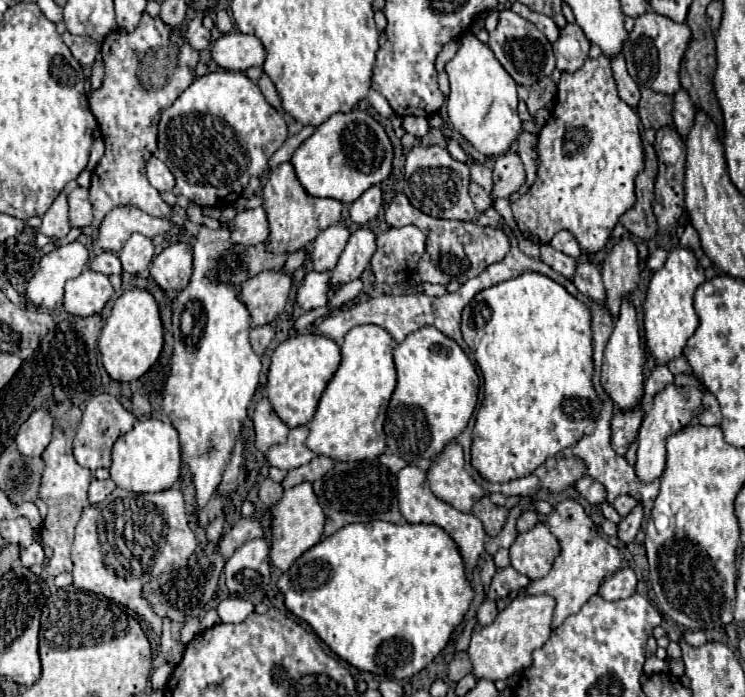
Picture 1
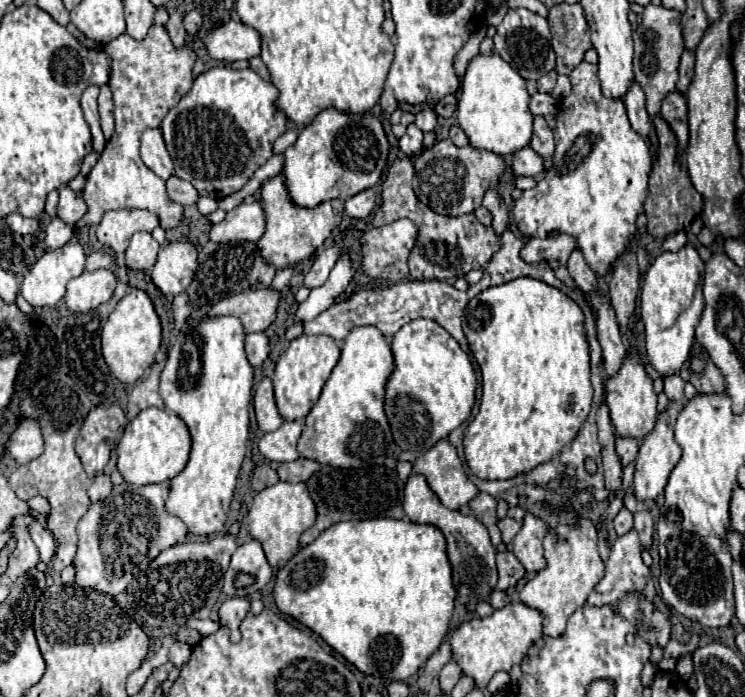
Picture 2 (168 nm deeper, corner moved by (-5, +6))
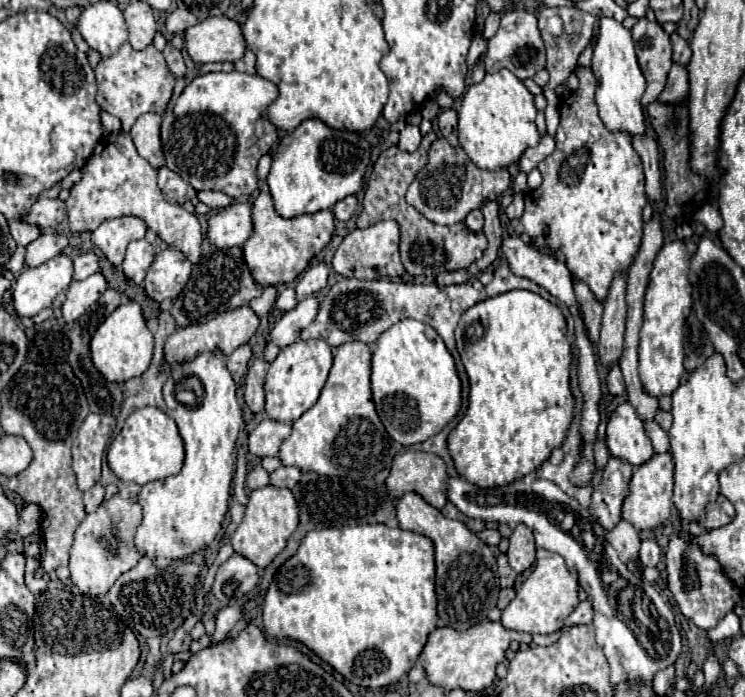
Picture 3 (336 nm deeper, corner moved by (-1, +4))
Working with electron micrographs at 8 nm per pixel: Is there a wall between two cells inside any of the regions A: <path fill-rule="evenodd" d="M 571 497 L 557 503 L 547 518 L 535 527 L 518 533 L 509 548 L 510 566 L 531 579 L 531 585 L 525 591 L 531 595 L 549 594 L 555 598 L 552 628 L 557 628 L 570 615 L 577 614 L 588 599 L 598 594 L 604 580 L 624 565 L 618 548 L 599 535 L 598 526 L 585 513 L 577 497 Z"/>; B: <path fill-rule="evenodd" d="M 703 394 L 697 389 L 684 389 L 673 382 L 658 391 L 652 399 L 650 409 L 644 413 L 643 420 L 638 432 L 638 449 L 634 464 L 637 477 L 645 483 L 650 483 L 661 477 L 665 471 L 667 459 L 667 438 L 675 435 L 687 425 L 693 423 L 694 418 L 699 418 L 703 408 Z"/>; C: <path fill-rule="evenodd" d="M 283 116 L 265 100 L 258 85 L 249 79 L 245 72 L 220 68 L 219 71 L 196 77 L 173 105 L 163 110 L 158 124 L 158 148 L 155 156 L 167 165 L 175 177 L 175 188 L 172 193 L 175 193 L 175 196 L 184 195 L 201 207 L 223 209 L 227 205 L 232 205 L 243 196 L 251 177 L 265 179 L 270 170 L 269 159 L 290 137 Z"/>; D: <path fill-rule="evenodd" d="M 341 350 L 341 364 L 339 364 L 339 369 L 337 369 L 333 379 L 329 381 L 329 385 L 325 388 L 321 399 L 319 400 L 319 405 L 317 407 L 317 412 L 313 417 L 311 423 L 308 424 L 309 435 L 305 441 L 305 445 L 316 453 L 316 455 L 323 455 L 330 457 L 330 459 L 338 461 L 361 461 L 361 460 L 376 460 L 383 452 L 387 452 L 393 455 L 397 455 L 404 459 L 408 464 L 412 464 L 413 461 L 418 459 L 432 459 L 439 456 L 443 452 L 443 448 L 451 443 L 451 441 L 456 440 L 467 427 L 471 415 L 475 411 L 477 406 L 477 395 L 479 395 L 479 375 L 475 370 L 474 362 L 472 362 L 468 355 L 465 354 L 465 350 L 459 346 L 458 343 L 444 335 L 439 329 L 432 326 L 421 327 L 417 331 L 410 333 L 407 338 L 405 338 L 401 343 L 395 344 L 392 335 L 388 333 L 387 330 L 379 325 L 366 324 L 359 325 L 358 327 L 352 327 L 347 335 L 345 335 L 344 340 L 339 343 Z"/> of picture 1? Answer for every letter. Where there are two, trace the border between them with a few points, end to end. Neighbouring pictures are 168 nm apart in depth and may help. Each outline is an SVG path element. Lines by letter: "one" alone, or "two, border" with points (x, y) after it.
A: two, border (545, 520), (548, 529), (558, 541), (559, 551), (548, 571), (531, 582)
B: one
C: one
D: two, border (395, 344), (392, 350), (392, 357), (396, 382), (386, 407), (383, 423), (386, 451)

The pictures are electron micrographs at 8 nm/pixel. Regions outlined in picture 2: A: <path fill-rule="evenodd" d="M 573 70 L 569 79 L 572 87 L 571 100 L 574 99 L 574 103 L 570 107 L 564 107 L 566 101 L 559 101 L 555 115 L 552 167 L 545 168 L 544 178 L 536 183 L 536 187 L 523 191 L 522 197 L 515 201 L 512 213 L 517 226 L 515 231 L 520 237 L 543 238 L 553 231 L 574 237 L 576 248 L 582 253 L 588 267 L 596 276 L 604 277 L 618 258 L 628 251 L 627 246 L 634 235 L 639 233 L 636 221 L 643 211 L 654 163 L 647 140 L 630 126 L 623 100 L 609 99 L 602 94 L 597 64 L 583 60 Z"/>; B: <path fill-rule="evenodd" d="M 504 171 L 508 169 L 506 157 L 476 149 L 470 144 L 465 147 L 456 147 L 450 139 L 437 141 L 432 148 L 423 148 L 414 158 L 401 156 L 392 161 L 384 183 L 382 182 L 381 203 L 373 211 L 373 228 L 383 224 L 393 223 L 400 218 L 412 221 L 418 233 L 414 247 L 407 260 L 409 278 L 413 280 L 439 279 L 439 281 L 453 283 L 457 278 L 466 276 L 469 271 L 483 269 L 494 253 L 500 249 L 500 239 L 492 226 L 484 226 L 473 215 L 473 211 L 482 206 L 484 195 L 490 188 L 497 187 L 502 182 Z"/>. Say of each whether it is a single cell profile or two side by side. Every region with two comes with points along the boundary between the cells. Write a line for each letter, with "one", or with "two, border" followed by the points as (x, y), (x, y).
A: one
B: two, border (412, 159), (412, 189), (422, 202), (439, 214), (458, 216), (472, 213)

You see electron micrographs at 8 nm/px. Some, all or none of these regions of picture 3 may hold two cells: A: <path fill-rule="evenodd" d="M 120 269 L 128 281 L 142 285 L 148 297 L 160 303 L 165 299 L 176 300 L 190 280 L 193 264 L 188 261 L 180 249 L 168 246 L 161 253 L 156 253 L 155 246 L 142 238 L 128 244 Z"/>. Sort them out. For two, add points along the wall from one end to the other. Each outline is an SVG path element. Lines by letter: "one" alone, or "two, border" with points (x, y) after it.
A: two, border (157, 253), (145, 272), (142, 284)

